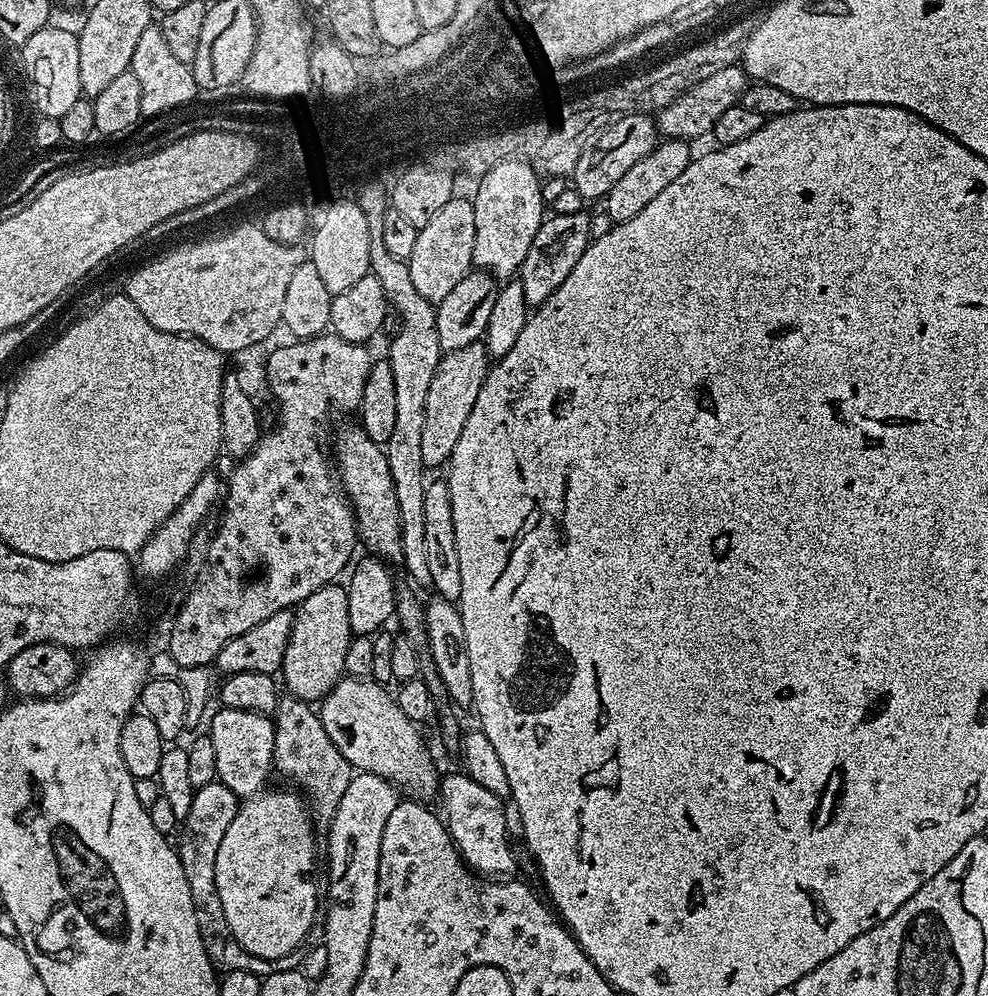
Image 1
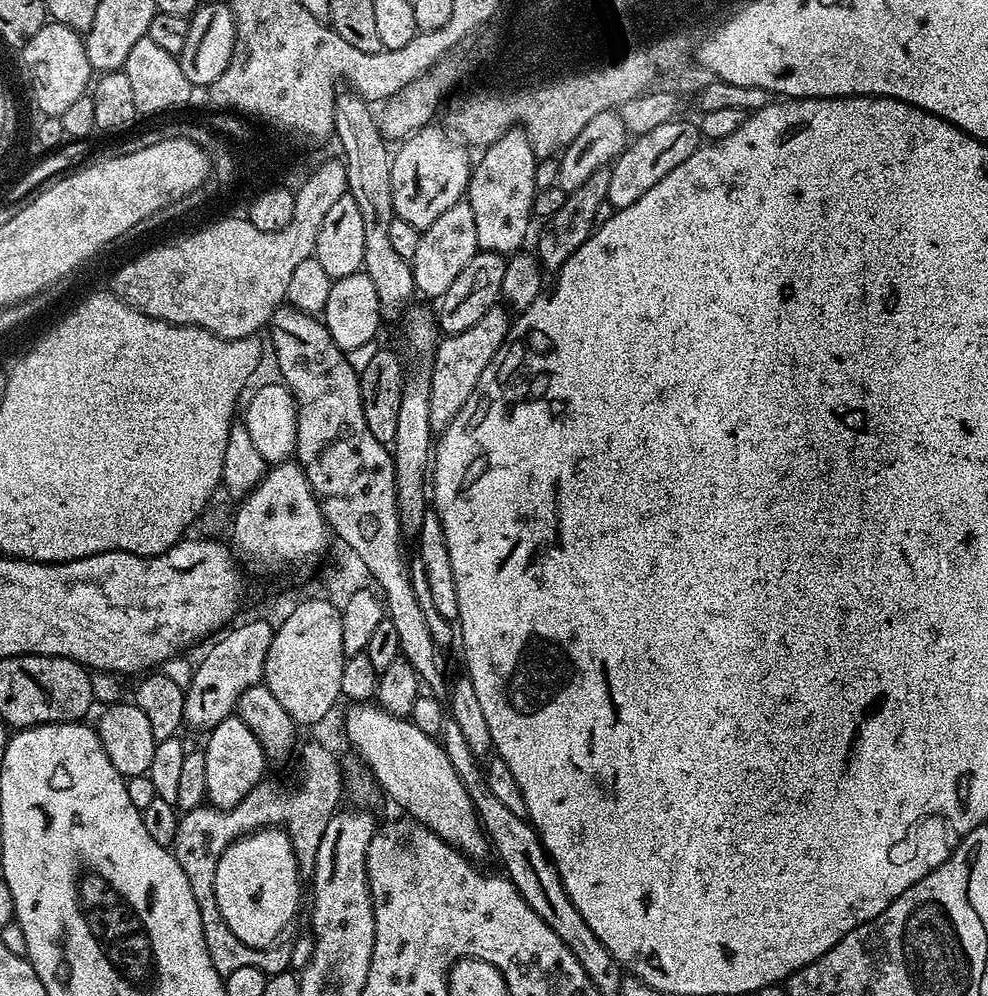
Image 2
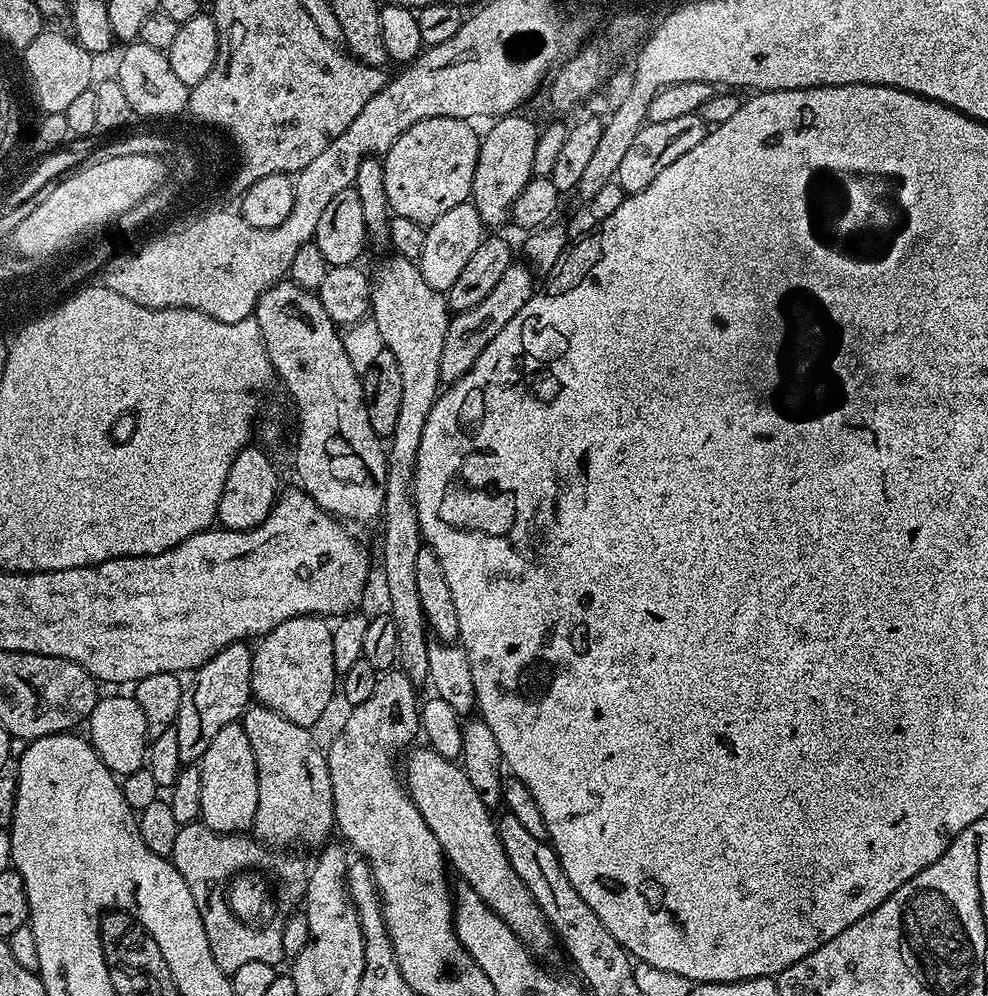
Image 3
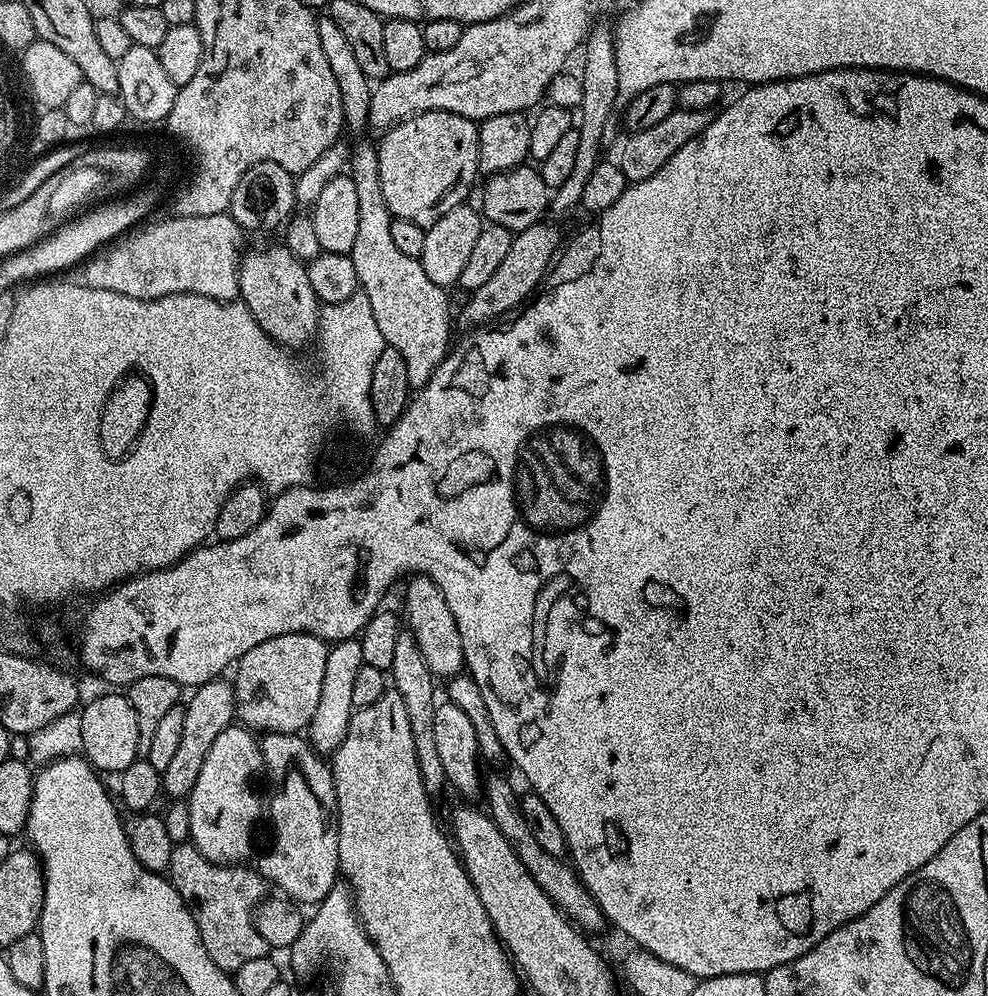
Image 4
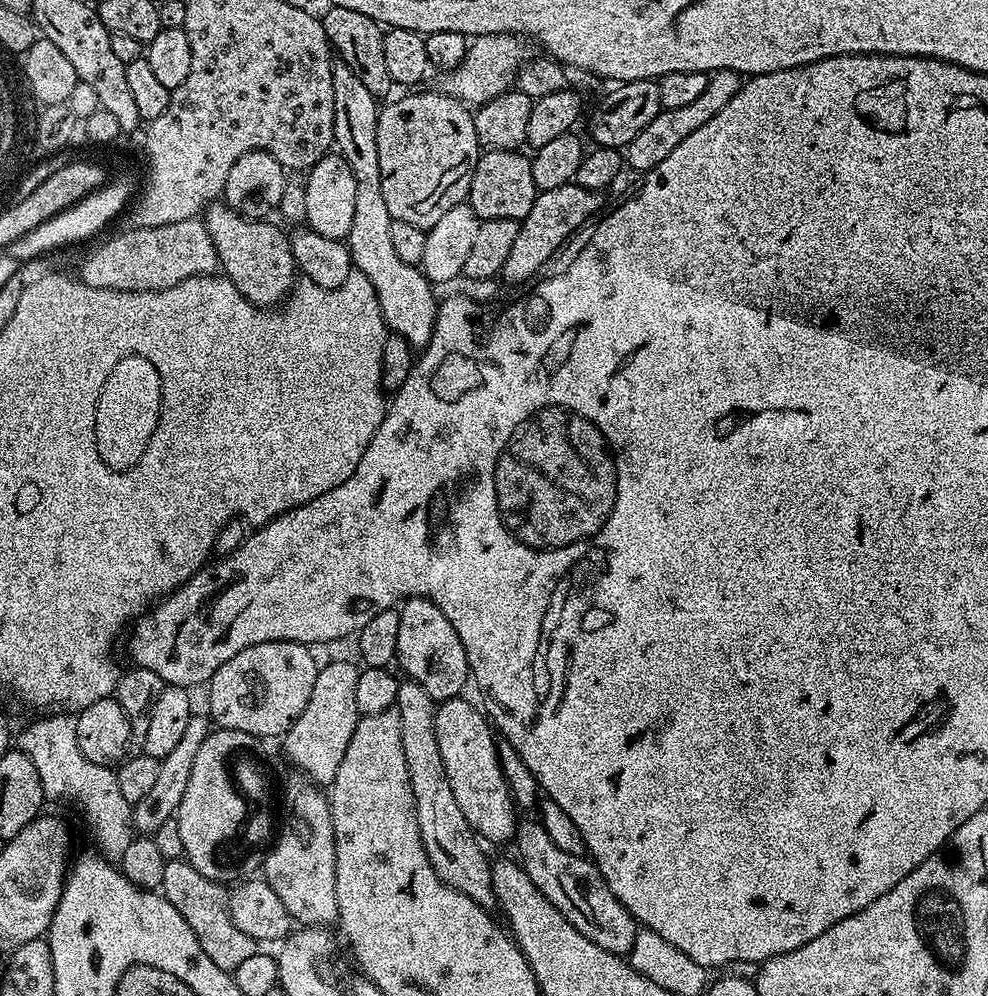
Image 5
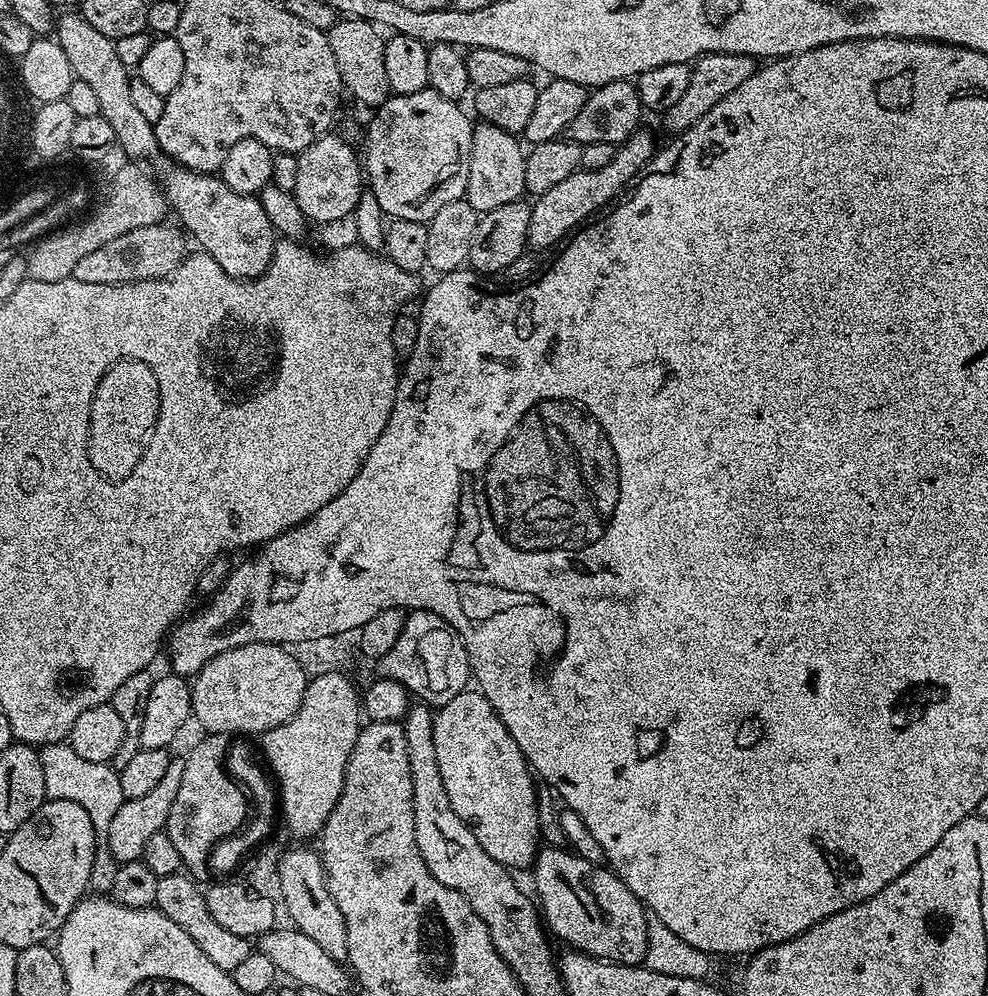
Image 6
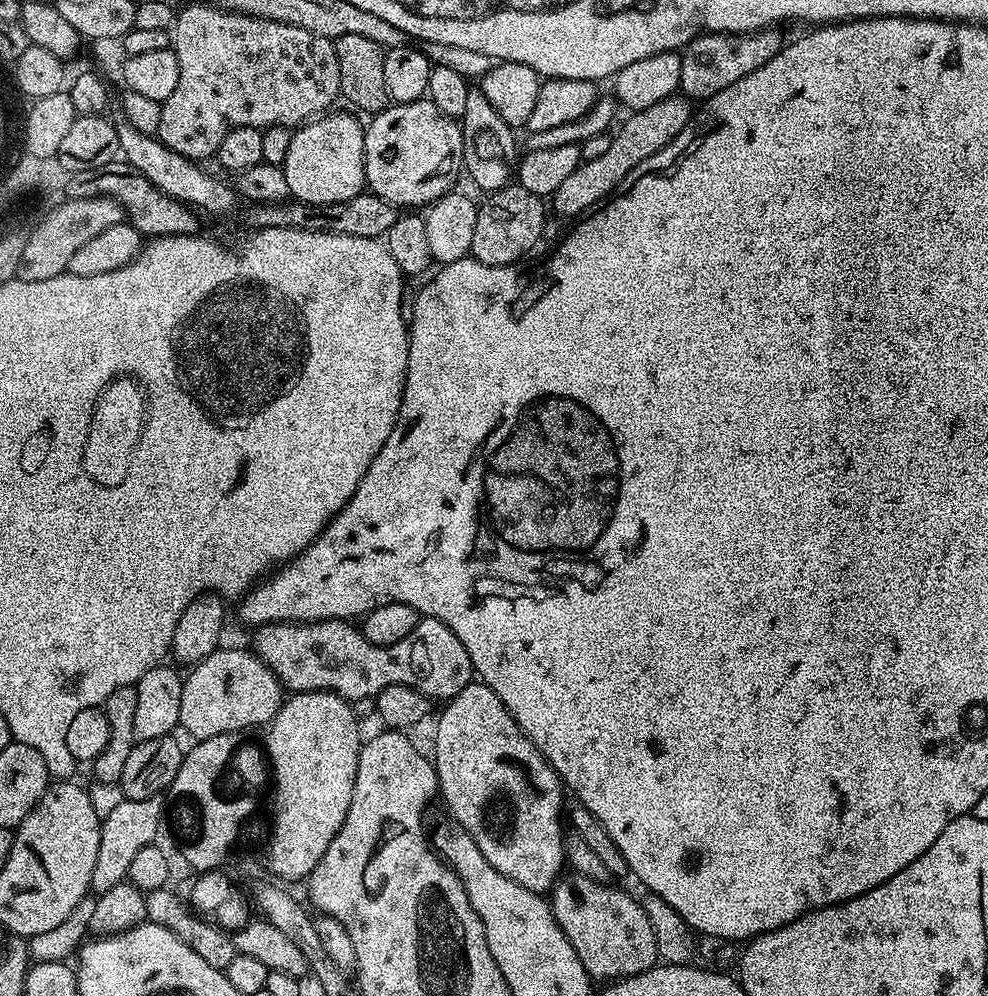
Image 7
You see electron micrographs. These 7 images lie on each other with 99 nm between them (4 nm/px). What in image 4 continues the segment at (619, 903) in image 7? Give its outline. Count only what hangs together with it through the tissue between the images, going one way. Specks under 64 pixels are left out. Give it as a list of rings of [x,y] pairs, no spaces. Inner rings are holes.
[[[485,775],[482,780],[483,796],[485,802],[488,803],[486,811],[492,817],[494,826],[498,826],[498,830],[502,830],[502,838],[506,838],[506,842],[510,842],[510,846],[514,850],[514,854],[518,854],[522,866],[526,866],[526,870],[530,870],[534,882],[538,882],[538,886],[542,886],[542,890],[555,902],[556,907],[572,921],[575,927],[585,933],[593,934],[592,932],[600,932],[606,928],[603,910],[590,894],[590,890],[586,890],[586,886],[581,882],[579,874],[576,873],[571,863],[565,862],[559,856],[546,854],[546,850],[542,850],[542,846],[538,846],[534,834],[530,834],[530,826],[526,826],[526,818],[522,818],[520,813],[518,792],[512,789],[511,782],[504,776]]]

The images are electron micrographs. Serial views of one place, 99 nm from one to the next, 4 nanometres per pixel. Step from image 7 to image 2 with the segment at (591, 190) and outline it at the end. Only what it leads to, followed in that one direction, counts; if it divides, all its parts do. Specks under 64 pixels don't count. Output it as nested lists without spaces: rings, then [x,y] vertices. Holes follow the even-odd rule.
[[[497,306],[486,310],[470,330],[462,330],[462,334],[445,335],[437,343],[432,353],[432,377],[430,378],[430,426],[433,433],[439,434],[454,422],[458,410],[466,406],[470,394],[474,394],[474,386],[478,386],[478,378],[482,378],[482,370],[490,366],[490,358],[498,354],[498,350],[508,338],[510,316],[503,307]]]

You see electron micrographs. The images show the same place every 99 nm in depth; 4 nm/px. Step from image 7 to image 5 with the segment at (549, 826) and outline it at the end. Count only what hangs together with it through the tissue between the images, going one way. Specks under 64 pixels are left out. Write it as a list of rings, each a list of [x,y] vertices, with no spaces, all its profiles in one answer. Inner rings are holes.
[[[464,699],[443,701],[436,710],[434,730],[438,734],[442,763],[446,766],[446,778],[450,778],[454,799],[477,837],[493,840],[496,844],[503,840],[511,841],[516,834],[518,809],[502,774],[496,749],[498,740],[487,715]]]

